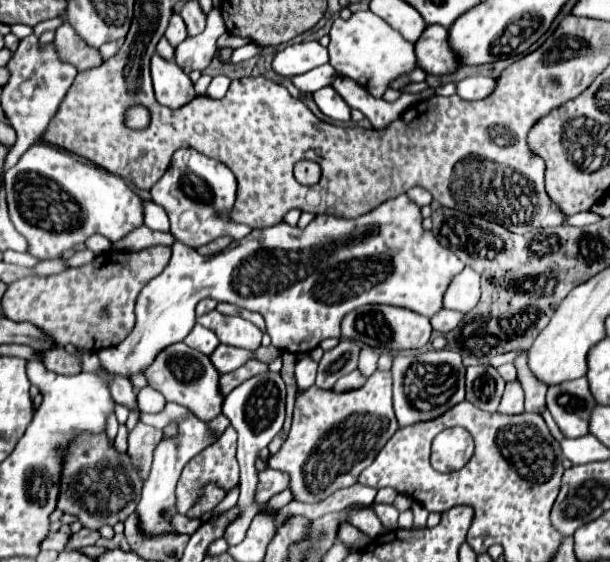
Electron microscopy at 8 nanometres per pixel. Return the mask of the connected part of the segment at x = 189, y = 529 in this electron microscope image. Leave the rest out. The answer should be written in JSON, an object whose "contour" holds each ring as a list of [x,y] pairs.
{"contour":[[[176,514],[173,516],[171,518],[171,523],[179,533],[188,535],[192,535],[194,532],[196,532],[202,524],[200,519],[187,518],[181,514]]]}

